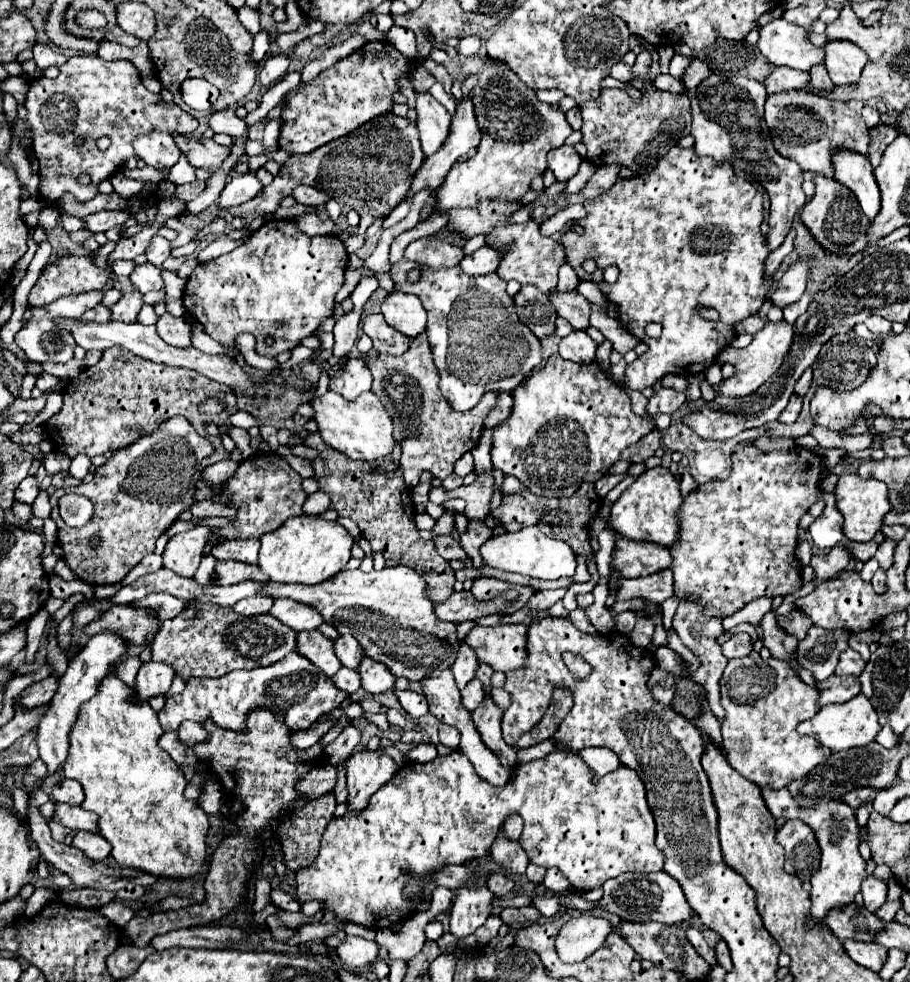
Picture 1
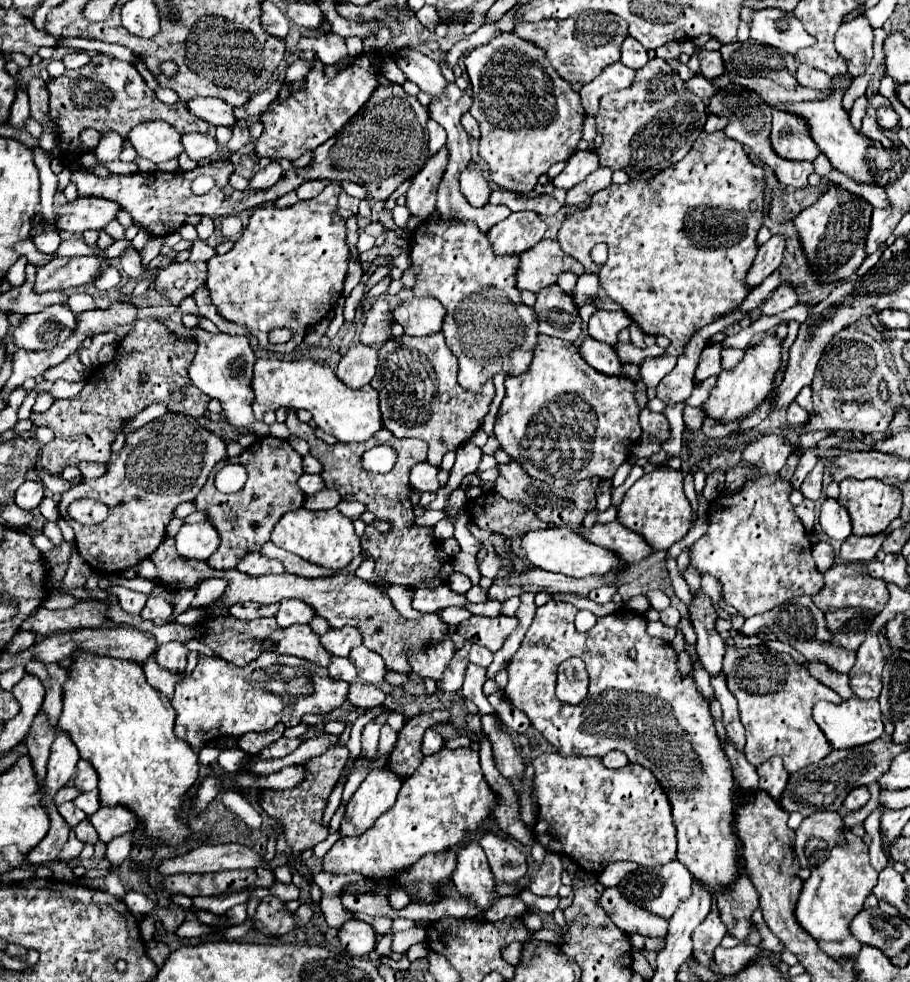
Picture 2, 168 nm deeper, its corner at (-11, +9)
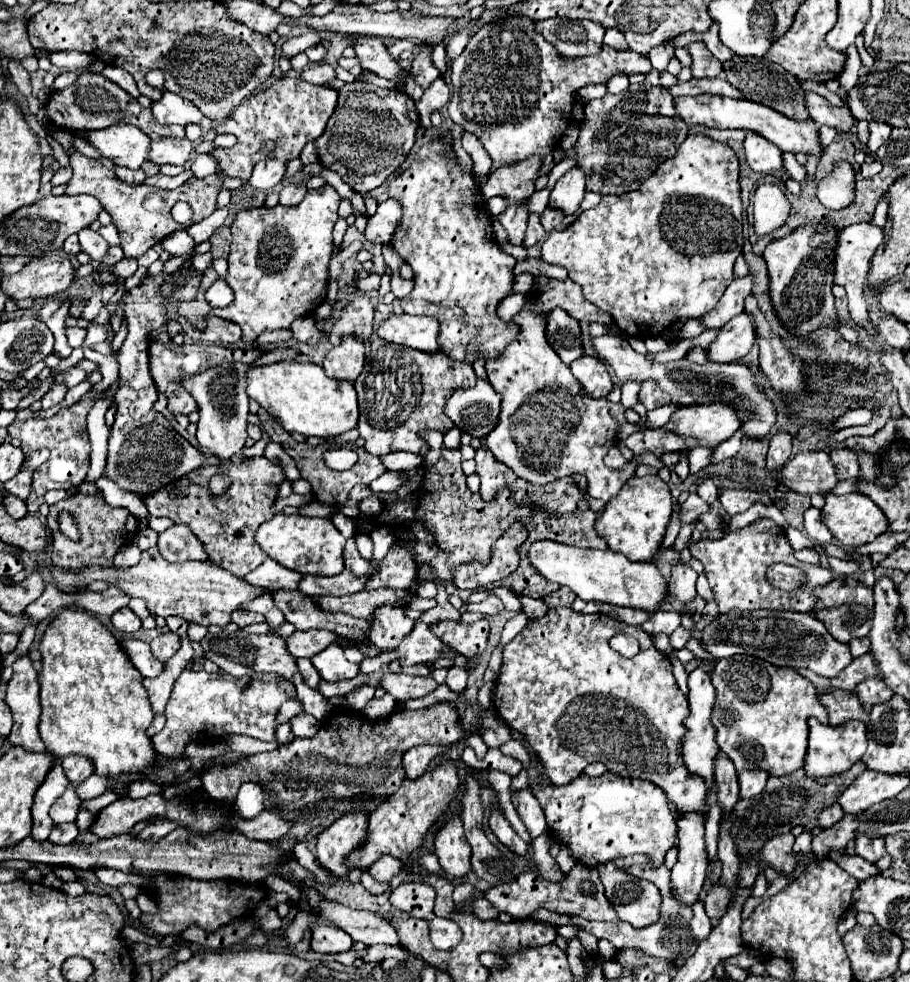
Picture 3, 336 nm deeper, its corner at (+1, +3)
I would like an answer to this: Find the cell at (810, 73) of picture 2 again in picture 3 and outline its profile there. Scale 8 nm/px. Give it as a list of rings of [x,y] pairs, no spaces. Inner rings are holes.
[[[806,92],[806,106],[810,106],[810,116],[818,124],[826,124],[838,132],[850,132],[854,126],[848,106],[834,106],[814,92]]]

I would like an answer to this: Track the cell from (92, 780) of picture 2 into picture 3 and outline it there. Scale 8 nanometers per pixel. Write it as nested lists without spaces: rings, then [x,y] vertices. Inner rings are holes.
[[[70,754],[66,758],[62,758],[62,768],[64,768],[64,774],[68,776],[68,780],[78,786],[82,784],[88,776],[94,774],[94,764],[90,762],[90,758],[84,758],[80,754]]]

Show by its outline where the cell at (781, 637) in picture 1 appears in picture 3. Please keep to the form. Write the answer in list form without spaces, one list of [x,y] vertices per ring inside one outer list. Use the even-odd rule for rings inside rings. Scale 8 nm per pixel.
[[[832,690],[830,694],[822,694],[820,700],[828,708],[832,726],[842,726],[848,720],[860,720],[864,724],[870,722],[870,714],[864,712],[862,704],[858,702],[858,696],[854,696],[852,692]]]

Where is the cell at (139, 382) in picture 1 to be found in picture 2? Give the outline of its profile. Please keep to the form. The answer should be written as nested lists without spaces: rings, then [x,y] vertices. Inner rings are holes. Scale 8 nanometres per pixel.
[[[154,318],[138,320],[134,328],[118,342],[116,358],[106,366],[96,366],[78,396],[56,400],[46,412],[30,416],[36,426],[48,426],[56,434],[54,442],[42,446],[40,450],[42,468],[50,470],[52,474],[60,474],[66,466],[76,466],[82,460],[106,464],[108,456],[112,454],[108,448],[116,440],[116,434],[130,418],[152,402],[162,402],[168,406],[168,410],[182,412],[196,420],[202,418],[202,410],[208,408],[210,398],[194,388],[187,374],[194,358],[192,340],[166,340],[164,328],[166,326]],[[142,376],[146,376],[146,382],[142,382]],[[174,390],[182,390],[186,394],[180,406],[170,402],[170,394]]]

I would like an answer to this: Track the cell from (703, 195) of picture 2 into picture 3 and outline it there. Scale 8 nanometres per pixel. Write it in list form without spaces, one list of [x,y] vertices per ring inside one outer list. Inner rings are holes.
[[[688,134],[688,138],[678,146],[676,156],[662,162],[662,166],[658,166],[658,170],[654,170],[654,174],[646,182],[642,182],[642,186],[638,190],[626,192],[622,196],[602,196],[600,204],[596,208],[582,212],[582,216],[570,228],[566,228],[562,232],[558,232],[558,230],[550,232],[550,236],[542,244],[540,258],[548,264],[564,266],[568,270],[568,278],[582,288],[582,294],[586,296],[586,300],[592,302],[594,306],[598,306],[600,310],[610,312],[622,332],[626,332],[630,336],[646,338],[646,336],[654,336],[654,334],[666,330],[668,322],[672,322],[680,316],[708,314],[718,304],[726,286],[732,282],[732,268],[734,268],[736,258],[742,252],[742,244],[744,244],[744,238],[742,238],[742,202],[740,202],[740,184],[738,184],[738,156],[724,142],[716,142],[704,134]]]

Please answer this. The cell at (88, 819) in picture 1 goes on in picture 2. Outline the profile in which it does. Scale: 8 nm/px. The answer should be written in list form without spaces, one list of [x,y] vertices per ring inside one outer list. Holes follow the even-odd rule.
[[[100,808],[96,814],[88,816],[88,820],[98,830],[102,842],[110,842],[112,838],[128,834],[138,826],[138,820],[134,820],[126,808]]]

